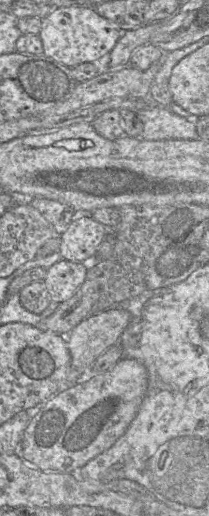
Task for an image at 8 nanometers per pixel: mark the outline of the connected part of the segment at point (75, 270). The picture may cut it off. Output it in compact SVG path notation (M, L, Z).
M61 259L47 269L44 284L51 302L63 303L69 300L85 282L88 263Z

